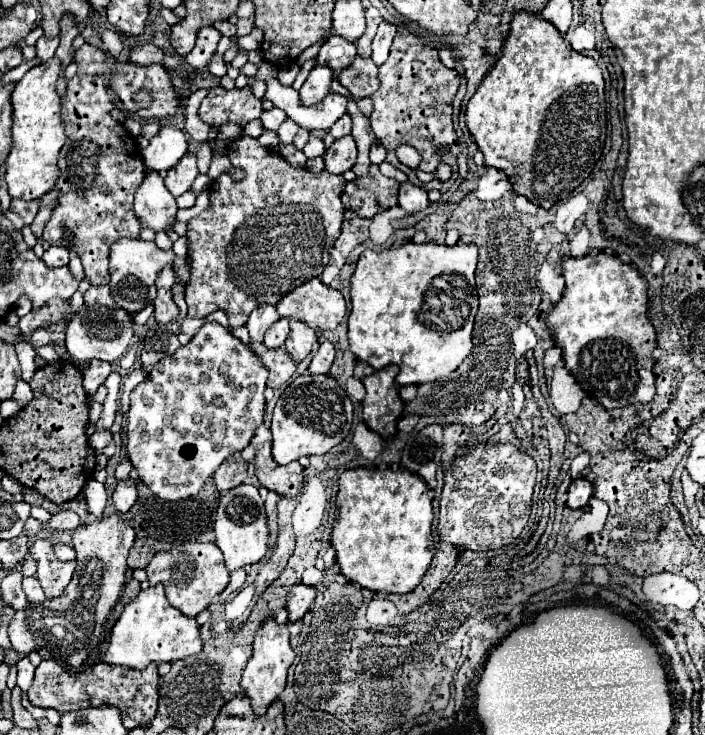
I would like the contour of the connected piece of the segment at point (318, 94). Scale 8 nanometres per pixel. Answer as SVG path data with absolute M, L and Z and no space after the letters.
M316 66L304 86L300 88L300 100L302 104L316 104L324 100L326 94L330 94L330 82L332 82L332 70L328 66Z

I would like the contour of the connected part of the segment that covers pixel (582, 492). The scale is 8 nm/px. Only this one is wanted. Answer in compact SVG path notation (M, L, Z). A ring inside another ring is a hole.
M584 478L574 480L570 484L570 488L568 488L568 502L566 504L570 508L584 508L588 504L592 492L594 492L594 488L592 488L592 484L588 480L584 480Z

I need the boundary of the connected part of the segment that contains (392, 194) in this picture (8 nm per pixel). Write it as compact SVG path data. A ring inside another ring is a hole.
M376 164L370 166L370 174L356 178L346 184L346 194L350 196L350 208L362 218L374 218L378 212L388 210L398 204L396 192L398 182L386 178Z

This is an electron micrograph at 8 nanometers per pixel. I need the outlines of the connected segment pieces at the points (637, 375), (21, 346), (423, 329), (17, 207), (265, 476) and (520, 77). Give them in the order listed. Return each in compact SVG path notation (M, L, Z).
M604 252L568 258L562 268L566 290L546 324L564 352L566 368L580 388L608 410L624 408L634 402L650 402L656 394L656 376L652 372L656 332L646 316L646 278L618 256Z
M18 342L16 344L16 354L18 354L18 360L20 360L20 366L22 366L22 378L26 382L32 380L34 372L36 372L36 364L34 364L34 348L28 344L28 342Z
M406 242L402 246L392 246L382 252L364 250L356 264L356 272L352 274L352 310L348 316L350 350L374 370L396 364L400 368L396 376L398 386L418 386L454 372L466 358L466 348L472 348L470 334L478 310L478 294L474 282L476 262L478 246L462 242L454 246Z
M12 200L12 210L14 212L18 212L20 216L23 217L23 220L26 225L31 225L35 216L36 212L38 212L38 208L40 208L40 200Z
M264 442L262 448L256 452L254 470L260 486L274 490L286 498L296 496L304 486L302 466L298 462L290 462L286 466L276 464L270 454L270 442Z
M518 12L512 22L510 22L510 34L502 46L502 56L498 58L498 62L494 64L494 68L486 74L484 82L480 84L478 92L470 98L468 106L466 106L466 126L470 130L470 134L474 136L476 146L480 148L480 152L484 154L484 164L488 168L496 168L506 172L514 194L526 196L532 204L540 206L540 208L550 208L552 204L566 200L594 170L596 162L600 160L604 142L606 142L606 100L604 100L604 78L602 78L602 70L598 68L598 64L594 62L594 58L588 58L584 54L578 54L570 48L570 44L564 42L564 38L560 36L560 32L554 28L552 22L546 22L542 16L532 16L528 12Z

